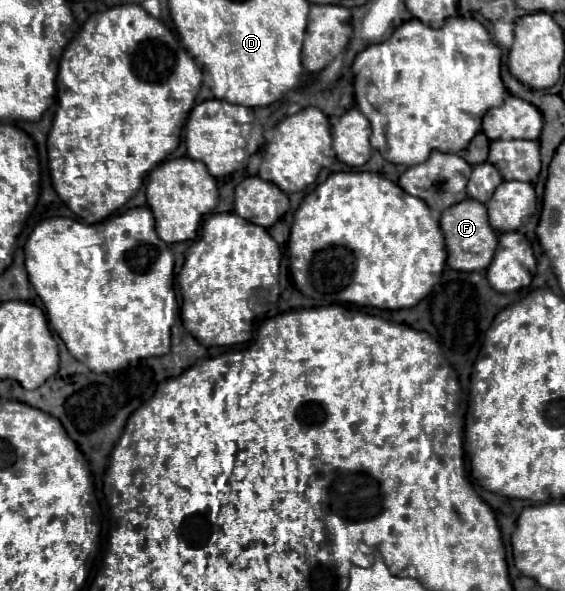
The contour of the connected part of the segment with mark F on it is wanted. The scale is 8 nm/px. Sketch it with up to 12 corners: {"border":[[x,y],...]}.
{"border":[[472,198],[442,212],[452,270],[488,268],[498,234]]}

